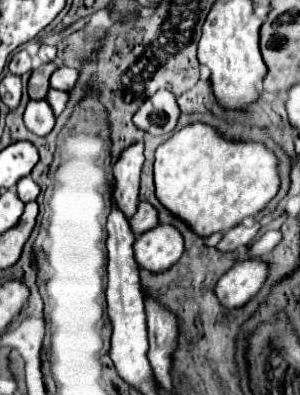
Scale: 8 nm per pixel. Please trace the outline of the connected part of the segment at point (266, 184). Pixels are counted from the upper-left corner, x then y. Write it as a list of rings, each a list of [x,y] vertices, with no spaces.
[[[194,122],[174,132],[164,144],[158,146],[156,162],[154,162],[154,182],[160,202],[170,212],[186,220],[196,234],[208,238],[214,232],[230,230],[248,216],[256,216],[278,194],[280,190],[278,156],[274,154],[272,148],[268,148],[262,142],[226,140],[216,128],[202,122]]]

